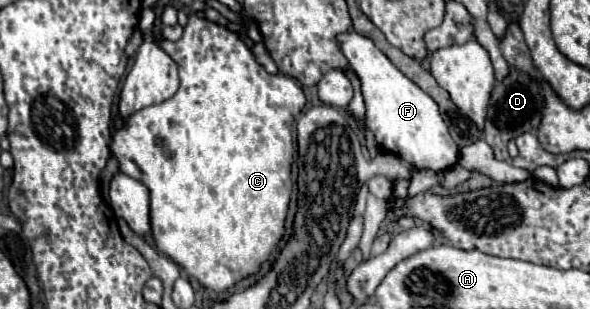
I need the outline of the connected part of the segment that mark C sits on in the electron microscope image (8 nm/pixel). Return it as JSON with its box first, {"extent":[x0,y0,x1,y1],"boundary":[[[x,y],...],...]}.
{"extent":[111,18,306,292],"boundary":[[[189,18],[183,36],[177,42],[163,42],[161,48],[177,62],[179,66],[179,78],[181,86],[173,98],[169,98],[163,104],[143,108],[135,112],[129,120],[121,122],[115,120],[115,132],[113,132],[113,144],[111,150],[115,158],[119,160],[119,168],[123,174],[143,182],[151,192],[151,230],[157,248],[167,254],[171,260],[175,260],[179,266],[187,270],[189,276],[195,276],[205,288],[211,288],[215,292],[223,292],[229,286],[233,286],[237,280],[255,274],[259,266],[269,258],[273,248],[283,236],[283,224],[289,208],[291,198],[291,160],[293,160],[293,126],[294,118],[305,107],[306,98],[301,86],[289,78],[287,74],[269,74],[253,56],[253,52],[245,46],[245,42],[225,26],[219,26],[215,22],[209,22],[205,18]]]}

